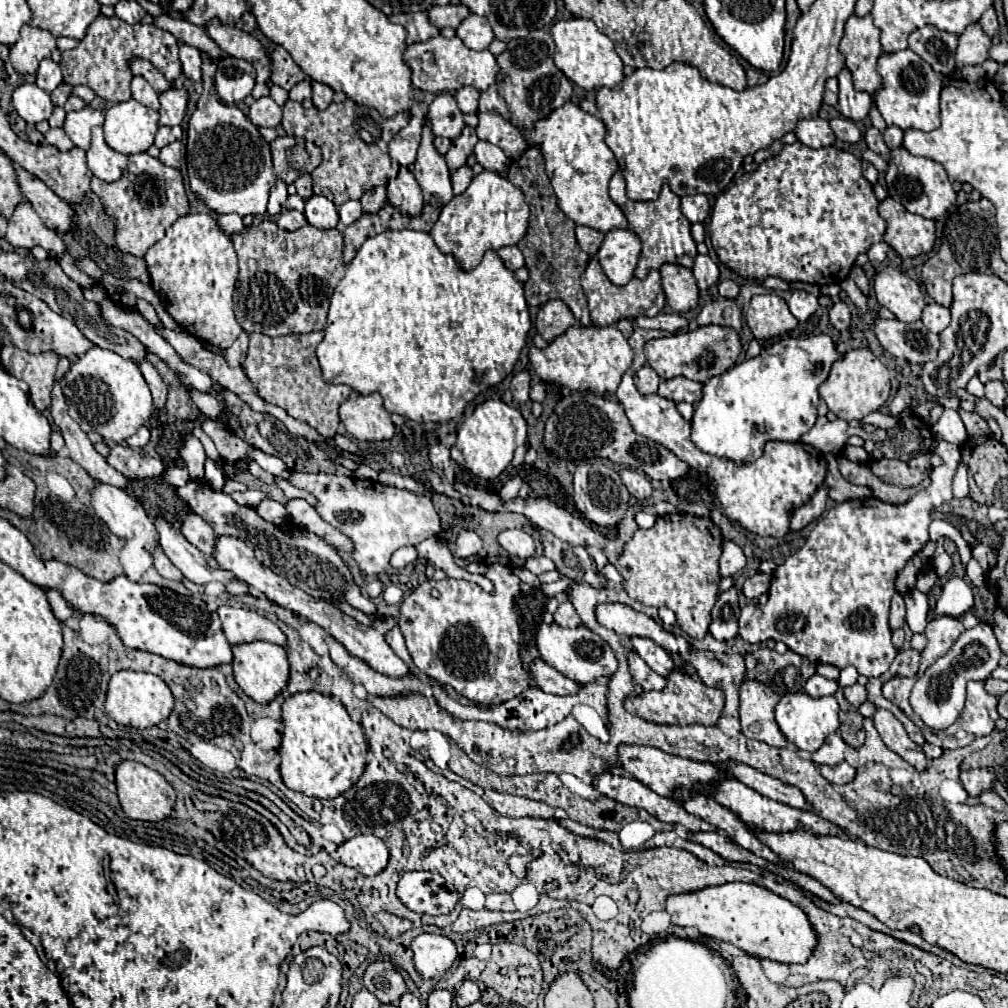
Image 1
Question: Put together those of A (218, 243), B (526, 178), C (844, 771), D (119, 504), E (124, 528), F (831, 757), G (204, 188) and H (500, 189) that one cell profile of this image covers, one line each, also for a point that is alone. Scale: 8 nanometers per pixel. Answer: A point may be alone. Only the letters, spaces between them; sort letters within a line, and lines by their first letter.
A
B
C
D E
F
G
H

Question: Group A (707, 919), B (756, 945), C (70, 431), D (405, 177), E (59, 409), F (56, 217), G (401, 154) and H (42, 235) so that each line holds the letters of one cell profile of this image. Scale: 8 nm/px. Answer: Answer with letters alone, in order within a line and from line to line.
A B
C E
D
F
G
H

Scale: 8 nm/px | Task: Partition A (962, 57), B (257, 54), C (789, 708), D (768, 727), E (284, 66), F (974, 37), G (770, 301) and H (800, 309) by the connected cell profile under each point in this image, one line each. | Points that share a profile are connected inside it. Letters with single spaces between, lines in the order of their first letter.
A F
B
C
D
E
G
H

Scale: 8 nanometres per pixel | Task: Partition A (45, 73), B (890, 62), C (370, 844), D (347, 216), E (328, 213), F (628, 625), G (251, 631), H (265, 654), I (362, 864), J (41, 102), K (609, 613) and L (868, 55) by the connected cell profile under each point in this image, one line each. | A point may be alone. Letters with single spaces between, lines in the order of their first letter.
A
B
C I
D
E
F K
G
H
J
L

